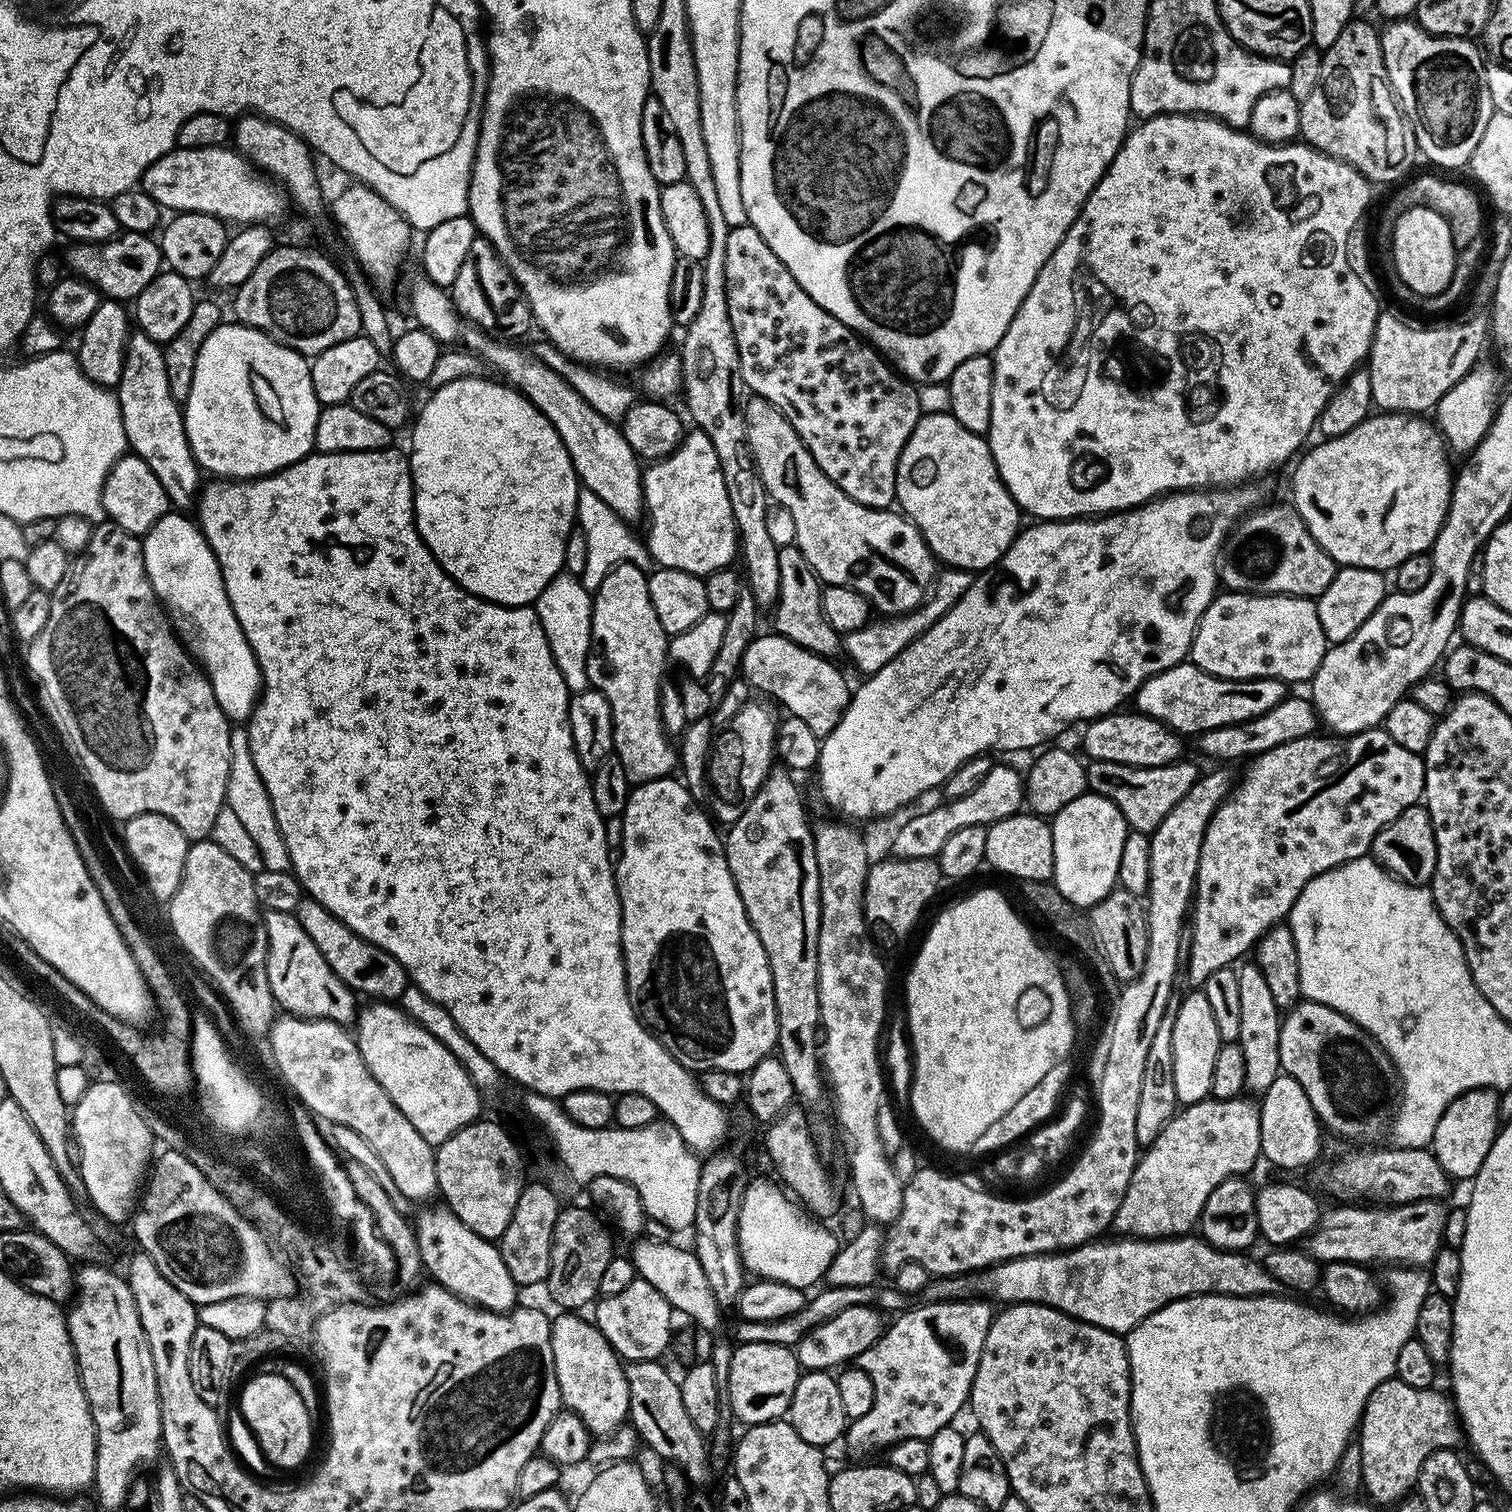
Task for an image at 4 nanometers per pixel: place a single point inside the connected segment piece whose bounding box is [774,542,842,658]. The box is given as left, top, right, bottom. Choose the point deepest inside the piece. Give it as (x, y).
(799, 616)

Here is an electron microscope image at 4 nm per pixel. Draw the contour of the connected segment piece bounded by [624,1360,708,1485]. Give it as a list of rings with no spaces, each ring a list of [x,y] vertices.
[[[629,1360],[624,1364],[626,1374],[626,1386],[630,1386],[630,1406],[628,1407],[628,1420],[631,1427],[636,1429],[636,1435],[641,1441],[648,1443],[648,1448],[652,1452],[657,1452],[664,1460],[669,1460],[669,1465],[680,1469],[684,1474],[685,1481],[689,1485],[704,1484],[708,1480],[708,1448],[704,1445],[705,1433],[690,1422],[686,1415],[686,1405],[682,1403],[682,1390],[680,1381],[674,1375],[671,1376],[663,1368],[660,1360]]]

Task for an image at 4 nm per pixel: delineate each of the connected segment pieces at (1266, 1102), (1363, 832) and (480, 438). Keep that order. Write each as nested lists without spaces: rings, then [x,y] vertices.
[[[1279,1075],[1259,1097],[1260,1110],[1260,1155],[1276,1168],[1304,1168],[1316,1160],[1320,1152],[1322,1125],[1316,1116],[1306,1090],[1298,1086],[1292,1076]]]
[[[1383,727],[1371,728],[1365,732],[1356,732],[1353,736],[1347,738],[1337,738],[1332,734],[1313,734],[1307,736],[1306,738],[1298,738],[1294,742],[1286,742],[1282,746],[1274,746],[1274,750],[1266,750],[1261,752],[1257,756],[1251,757],[1247,761],[1246,767],[1248,769],[1244,772],[1244,781],[1237,783],[1235,787],[1229,791],[1228,796],[1224,799],[1223,802],[1218,806],[1218,810],[1210,818],[1210,822],[1206,826],[1206,834],[1204,835],[1204,841],[1202,842],[1202,850],[1200,851],[1200,857],[1198,858],[1198,870],[1196,871],[1196,890],[1194,893],[1194,903],[1190,908],[1190,938],[1192,934],[1192,941],[1187,941],[1186,944],[1186,964],[1188,960],[1188,980],[1192,983],[1192,986],[1202,986],[1206,982],[1206,978],[1210,978],[1210,974],[1214,974],[1214,970],[1222,970],[1229,966],[1235,965],[1237,962],[1236,959],[1239,956],[1244,956],[1253,951],[1258,941],[1267,933],[1273,926],[1278,923],[1281,923],[1287,917],[1288,913],[1292,911],[1294,902],[1298,898],[1298,894],[1302,894],[1302,890],[1306,886],[1306,882],[1310,882],[1318,874],[1322,874],[1326,870],[1331,868],[1338,868],[1340,865],[1350,862],[1351,860],[1359,860],[1361,858],[1367,857],[1372,850],[1372,840],[1374,839],[1385,826],[1390,822],[1394,822],[1394,818],[1398,818],[1398,814],[1402,814],[1402,810],[1406,810],[1414,803],[1417,803],[1424,795],[1424,762],[1423,759],[1417,753],[1411,752],[1410,750],[1405,750],[1402,746],[1398,746],[1398,742],[1394,742],[1394,738],[1390,738],[1390,734],[1385,732]]]
[[[483,375],[467,376],[461,380],[450,380],[439,385],[440,389],[424,404],[424,409],[415,417],[412,428],[412,452],[410,463],[412,465],[412,497],[416,511],[416,529],[424,539],[424,545],[434,554],[434,558],[442,566],[448,577],[460,584],[470,594],[489,600],[495,604],[505,604],[508,608],[523,608],[535,605],[538,594],[546,590],[546,586],[564,568],[564,555],[568,535],[574,530],[576,524],[576,503],[582,487],[580,479],[572,465],[570,454],[550,418],[534,406],[521,392],[501,382],[499,379],[484,380]]]

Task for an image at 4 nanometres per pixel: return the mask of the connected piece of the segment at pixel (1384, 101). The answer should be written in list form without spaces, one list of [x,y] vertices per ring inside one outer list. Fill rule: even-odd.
[[[1353,18],[1342,34],[1338,34],[1334,46],[1323,49],[1322,55],[1324,61],[1318,86],[1314,86],[1310,98],[1303,100],[1300,106],[1303,143],[1346,162],[1373,185],[1395,185],[1403,181],[1416,156],[1418,160],[1418,149],[1386,74],[1378,28]]]

